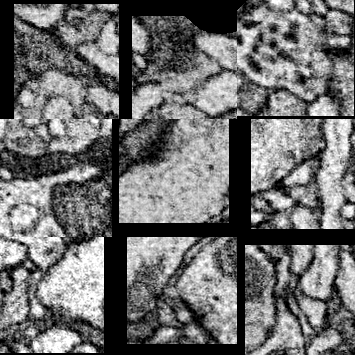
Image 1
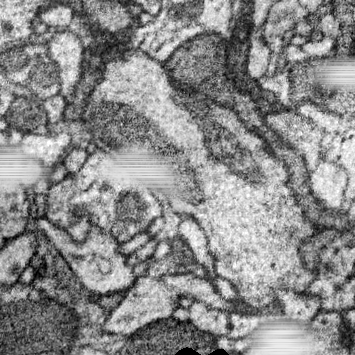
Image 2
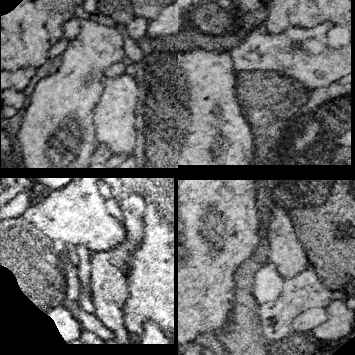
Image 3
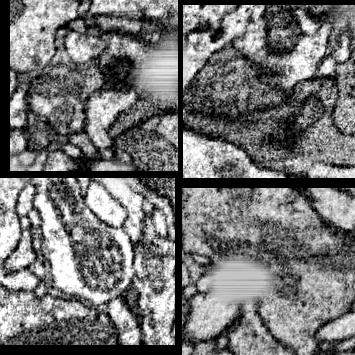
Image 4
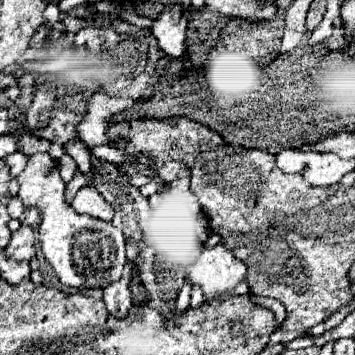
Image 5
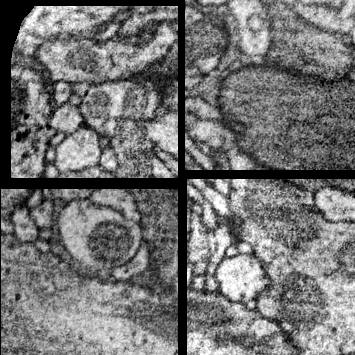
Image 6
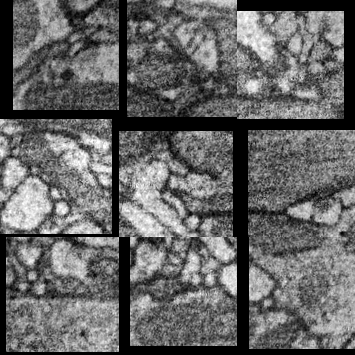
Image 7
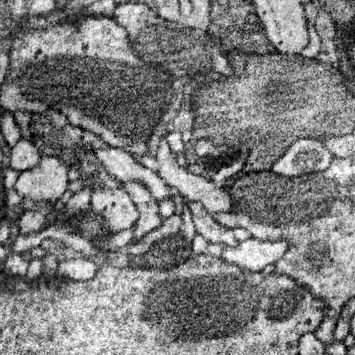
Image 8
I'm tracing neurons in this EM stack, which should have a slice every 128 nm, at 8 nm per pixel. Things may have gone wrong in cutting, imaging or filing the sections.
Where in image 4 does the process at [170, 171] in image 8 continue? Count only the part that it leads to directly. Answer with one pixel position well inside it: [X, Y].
[102, 107]

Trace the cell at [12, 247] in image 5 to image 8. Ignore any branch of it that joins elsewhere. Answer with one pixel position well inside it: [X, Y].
[31, 223]

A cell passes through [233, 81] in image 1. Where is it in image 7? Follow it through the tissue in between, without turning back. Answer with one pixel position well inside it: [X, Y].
[323, 210]

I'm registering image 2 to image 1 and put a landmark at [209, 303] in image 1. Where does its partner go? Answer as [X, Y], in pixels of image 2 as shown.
[82, 182]

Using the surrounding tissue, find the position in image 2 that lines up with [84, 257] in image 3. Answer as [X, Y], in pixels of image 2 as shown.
[211, 300]

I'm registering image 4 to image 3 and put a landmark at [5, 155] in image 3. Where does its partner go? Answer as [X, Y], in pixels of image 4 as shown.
[66, 317]

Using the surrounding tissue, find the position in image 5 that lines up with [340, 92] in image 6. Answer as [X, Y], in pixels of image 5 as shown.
[285, 64]

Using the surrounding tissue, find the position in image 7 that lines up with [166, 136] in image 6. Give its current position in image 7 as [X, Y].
[106, 165]

